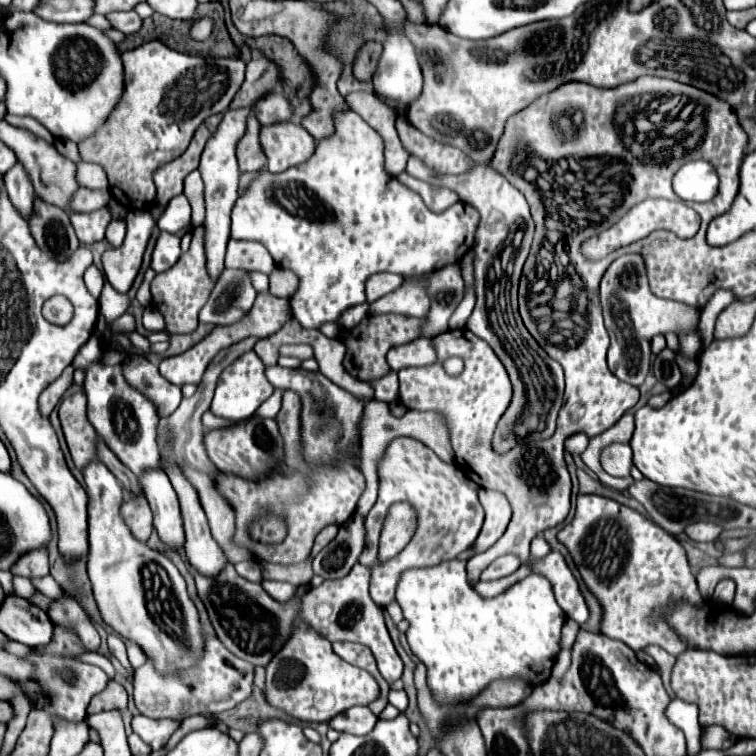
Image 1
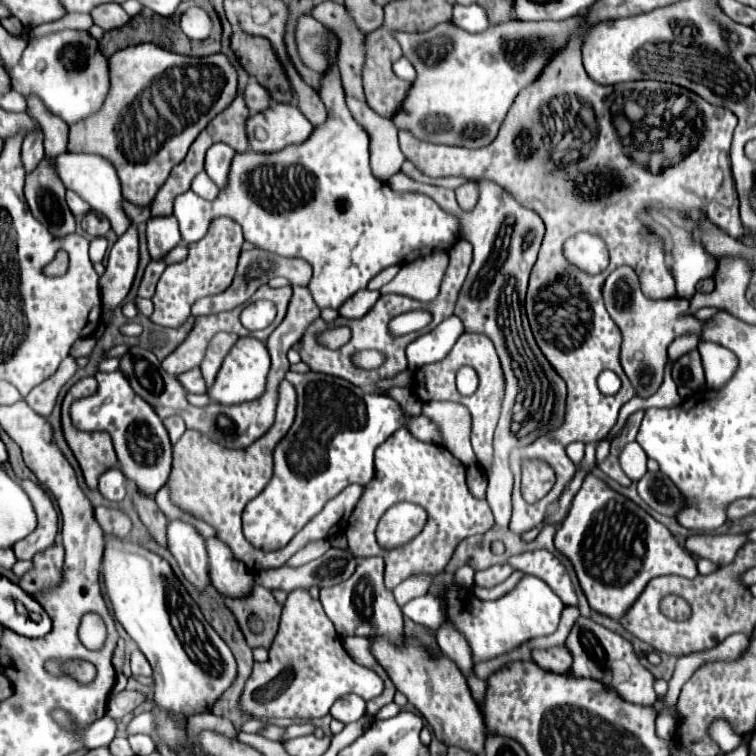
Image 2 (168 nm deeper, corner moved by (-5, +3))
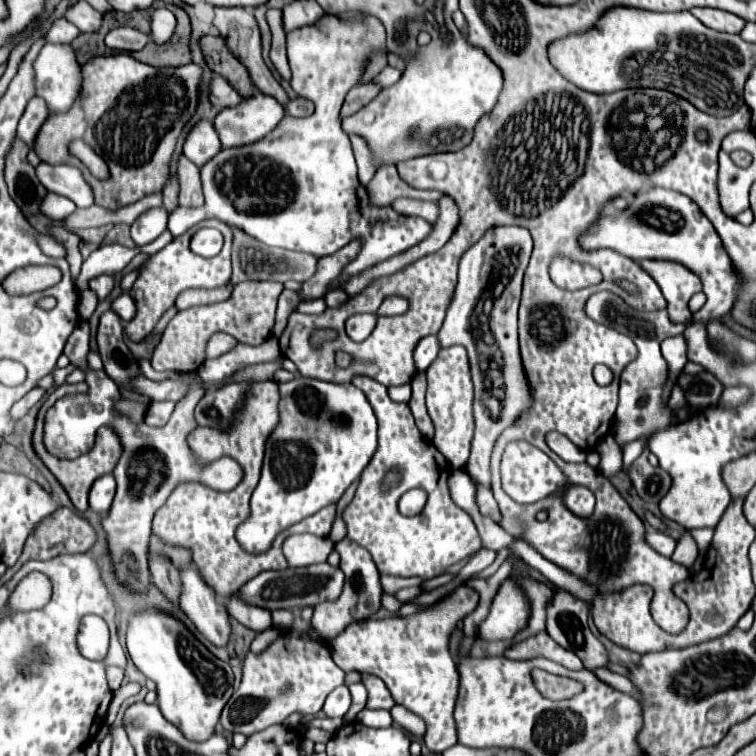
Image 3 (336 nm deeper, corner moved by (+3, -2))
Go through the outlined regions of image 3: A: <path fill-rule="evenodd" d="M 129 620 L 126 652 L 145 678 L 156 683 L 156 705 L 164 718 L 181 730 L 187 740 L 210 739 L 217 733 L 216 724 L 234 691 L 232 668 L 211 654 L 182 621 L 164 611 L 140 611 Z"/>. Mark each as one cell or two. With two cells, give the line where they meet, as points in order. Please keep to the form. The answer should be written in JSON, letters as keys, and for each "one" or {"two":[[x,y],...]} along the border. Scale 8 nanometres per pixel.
{"A":"one"}

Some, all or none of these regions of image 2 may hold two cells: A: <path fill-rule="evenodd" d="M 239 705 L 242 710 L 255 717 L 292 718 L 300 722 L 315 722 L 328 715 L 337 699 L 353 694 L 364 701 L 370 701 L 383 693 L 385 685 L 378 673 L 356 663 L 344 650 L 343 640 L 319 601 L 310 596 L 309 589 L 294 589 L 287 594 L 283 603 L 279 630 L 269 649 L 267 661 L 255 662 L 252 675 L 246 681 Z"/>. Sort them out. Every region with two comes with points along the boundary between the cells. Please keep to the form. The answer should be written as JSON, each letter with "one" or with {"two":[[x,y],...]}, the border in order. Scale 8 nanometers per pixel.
{"A":"one"}

